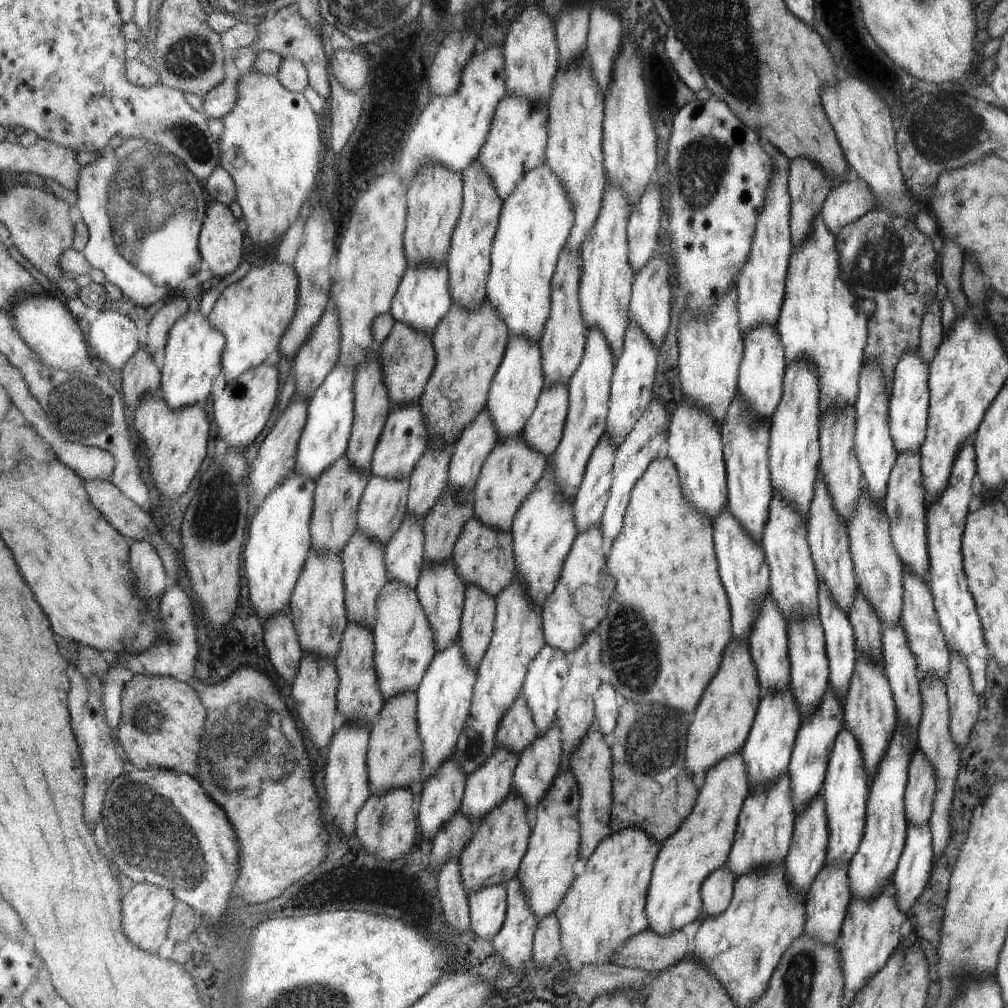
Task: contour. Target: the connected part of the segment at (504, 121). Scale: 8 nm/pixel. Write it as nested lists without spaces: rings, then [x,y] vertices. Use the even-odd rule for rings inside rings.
[[[507,94],[498,103],[489,138],[486,139],[485,146],[481,148],[481,154],[476,159],[480,160],[493,176],[503,202],[504,198],[508,198],[516,190],[517,184],[529,171],[545,164],[548,158],[548,140],[549,109],[546,103],[532,102],[516,94]]]

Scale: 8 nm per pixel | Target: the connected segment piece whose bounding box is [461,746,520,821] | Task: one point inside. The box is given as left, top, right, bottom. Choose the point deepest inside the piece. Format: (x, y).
(485, 788)

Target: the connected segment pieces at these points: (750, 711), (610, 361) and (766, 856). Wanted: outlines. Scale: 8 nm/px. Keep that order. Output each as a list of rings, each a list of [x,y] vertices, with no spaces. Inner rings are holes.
[[[734,640],[730,643],[730,652],[726,652],[726,660],[721,660],[722,672],[714,676],[714,684],[710,684],[710,692],[705,692],[702,708],[694,714],[694,728],[690,728],[690,756],[686,756],[686,768],[690,775],[701,777],[710,768],[717,766],[721,760],[736,752],[741,752],[744,742],[748,742],[748,732],[753,728],[754,716],[757,716],[758,698],[758,668],[753,660],[747,640]],[[706,710],[706,722],[704,722]]]
[[[589,328],[588,346],[585,347],[584,358],[580,367],[568,381],[569,414],[565,423],[564,434],[560,446],[548,458],[550,472],[554,472],[562,492],[570,496],[577,495],[593,451],[600,445],[607,431],[609,408],[612,400],[612,380],[616,370],[613,346],[600,328]]]
[[[783,775],[776,783],[750,791],[745,799],[744,810],[737,824],[736,842],[728,859],[728,868],[734,876],[742,876],[752,868],[770,864],[782,864],[793,844],[796,830],[796,810],[793,800],[793,784],[790,776]]]

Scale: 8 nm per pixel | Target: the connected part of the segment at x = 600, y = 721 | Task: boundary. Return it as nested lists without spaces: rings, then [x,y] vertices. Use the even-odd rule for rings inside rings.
[[[602,682],[594,695],[594,725],[605,737],[616,728],[620,703],[618,694],[610,683]]]

